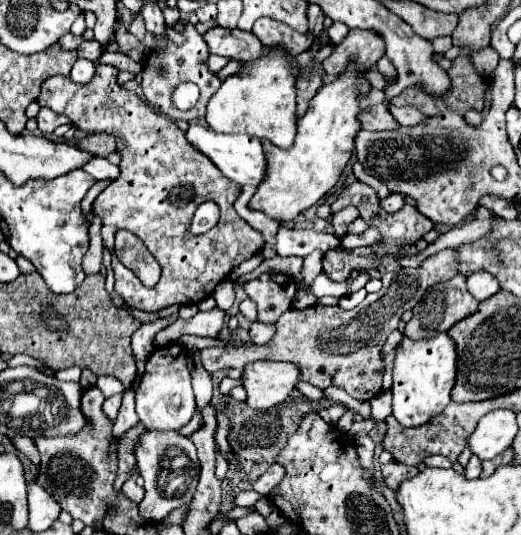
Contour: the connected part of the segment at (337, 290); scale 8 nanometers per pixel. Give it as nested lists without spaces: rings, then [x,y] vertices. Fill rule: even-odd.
[[[320,272],[314,278],[314,282],[310,284],[310,290],[312,290],[312,294],[316,298],[322,298],[322,296],[336,296],[336,298],[340,298],[344,294],[350,294],[350,292],[356,292],[356,290],[364,288],[364,284],[368,280],[370,280],[370,276],[366,272],[360,272],[360,276],[352,284],[348,284],[348,282],[334,282],[324,272]]]

